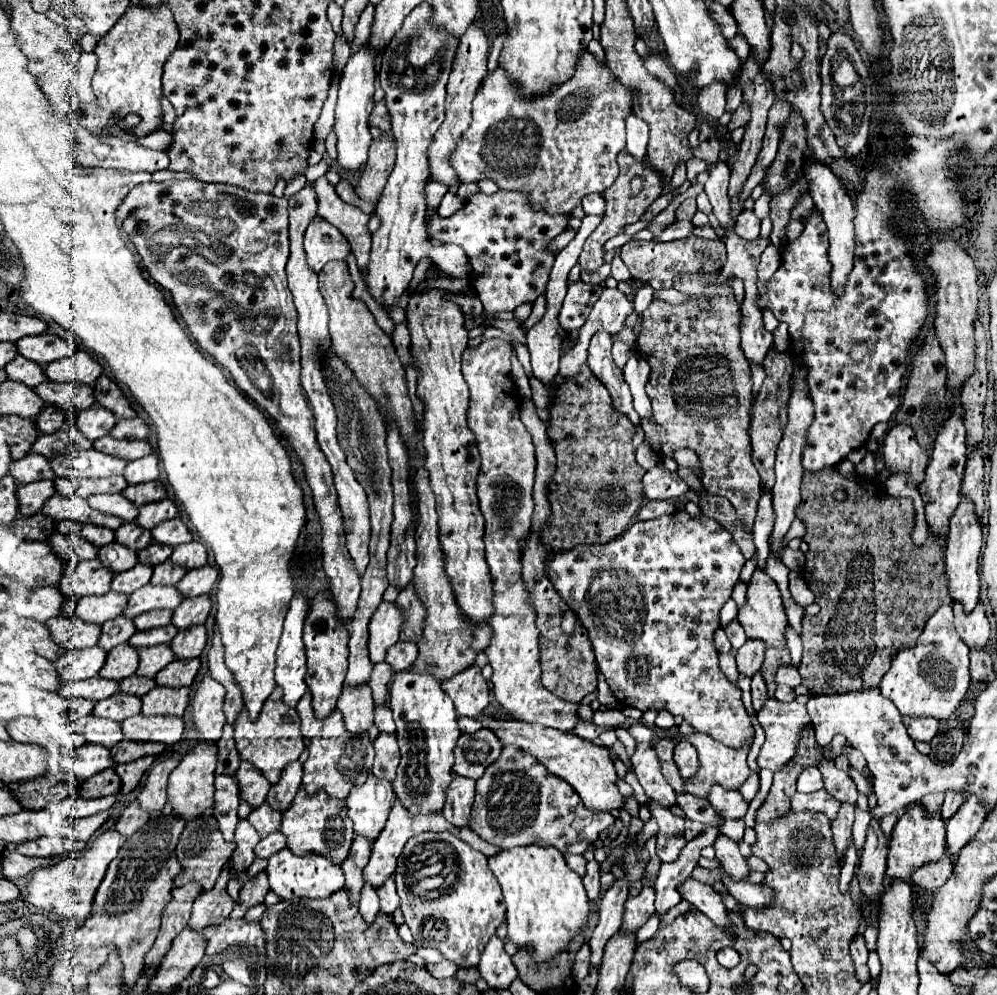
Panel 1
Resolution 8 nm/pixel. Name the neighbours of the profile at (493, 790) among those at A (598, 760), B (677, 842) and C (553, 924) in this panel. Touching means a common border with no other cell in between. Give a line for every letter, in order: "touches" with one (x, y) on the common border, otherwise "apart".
A: touches (556, 776)
B: apart
C: touches (535, 845)

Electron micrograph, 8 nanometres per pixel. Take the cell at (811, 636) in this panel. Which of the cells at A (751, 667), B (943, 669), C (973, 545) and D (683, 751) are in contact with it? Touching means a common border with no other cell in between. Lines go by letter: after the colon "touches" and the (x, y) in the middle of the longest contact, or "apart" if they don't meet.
A: apart
B: touches (914, 645)
C: touches (946, 576)
D: apart

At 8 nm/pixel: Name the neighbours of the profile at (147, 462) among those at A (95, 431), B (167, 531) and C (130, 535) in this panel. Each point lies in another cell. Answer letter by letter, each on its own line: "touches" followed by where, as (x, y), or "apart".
A: apart
B: apart
C: apart

